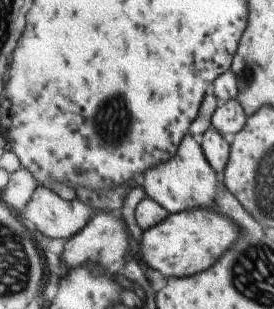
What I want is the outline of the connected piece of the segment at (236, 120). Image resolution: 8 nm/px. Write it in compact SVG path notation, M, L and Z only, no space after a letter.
M237 98L219 102L211 116L212 126L228 139L241 132L247 120L245 109Z

